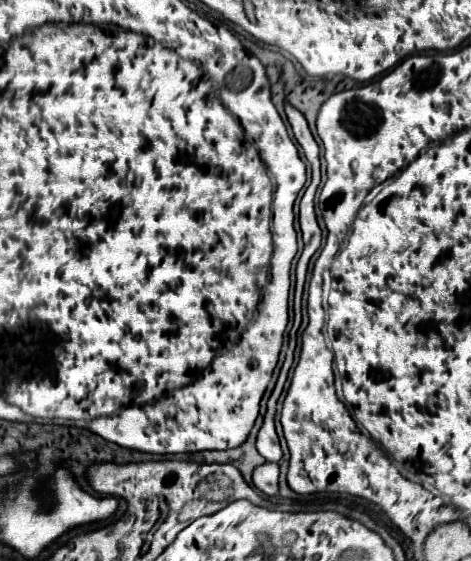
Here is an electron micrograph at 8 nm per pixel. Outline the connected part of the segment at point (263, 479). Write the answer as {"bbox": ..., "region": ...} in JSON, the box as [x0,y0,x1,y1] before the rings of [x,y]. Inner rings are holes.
{"bbox":[254,462,278,496],"region":[[[266,462],[254,470],[254,486],[264,492],[266,496],[276,496],[278,494],[278,464]]]}

